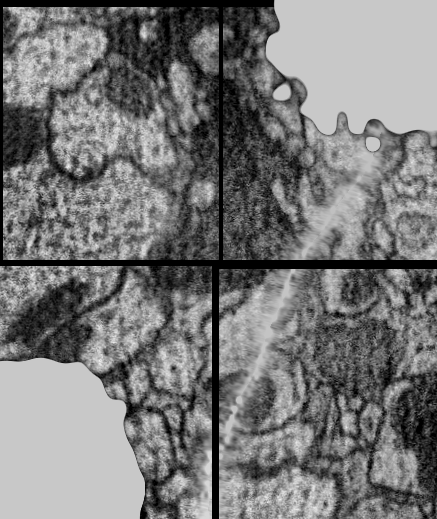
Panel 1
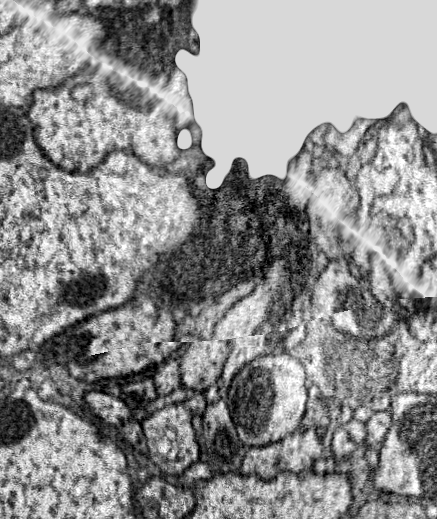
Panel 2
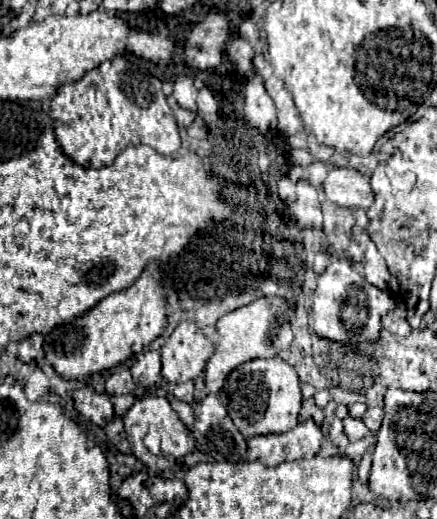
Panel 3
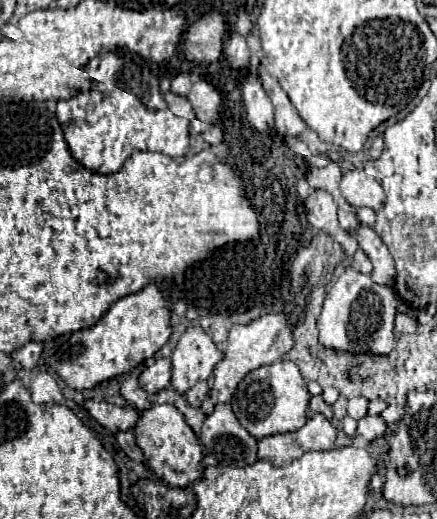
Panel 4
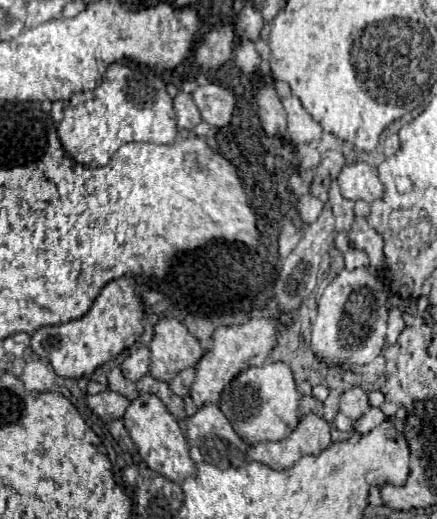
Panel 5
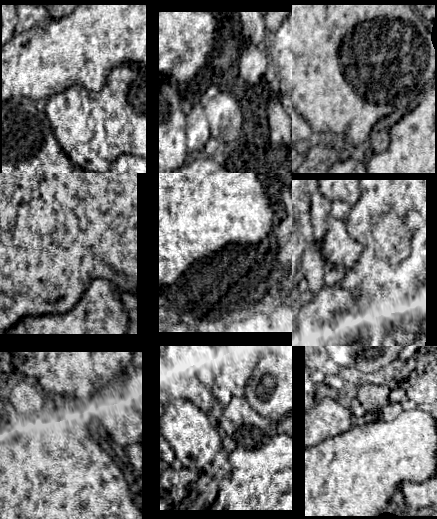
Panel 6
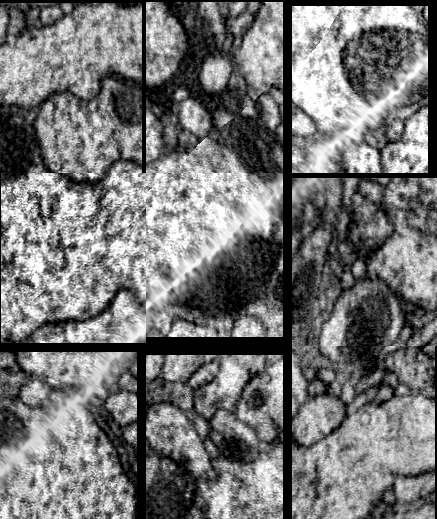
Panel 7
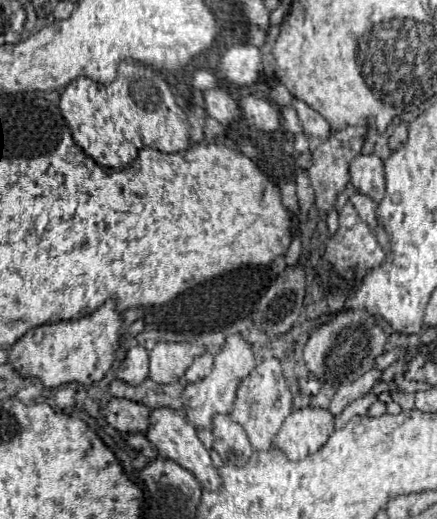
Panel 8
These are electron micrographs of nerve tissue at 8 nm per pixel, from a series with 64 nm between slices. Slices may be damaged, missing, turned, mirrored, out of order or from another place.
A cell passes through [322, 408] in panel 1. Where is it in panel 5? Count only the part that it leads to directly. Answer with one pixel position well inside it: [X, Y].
[309, 405]

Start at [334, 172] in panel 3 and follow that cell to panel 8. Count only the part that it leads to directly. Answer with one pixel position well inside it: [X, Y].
[368, 177]

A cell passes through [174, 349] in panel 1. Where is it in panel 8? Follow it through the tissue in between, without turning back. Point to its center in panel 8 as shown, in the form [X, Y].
[169, 362]

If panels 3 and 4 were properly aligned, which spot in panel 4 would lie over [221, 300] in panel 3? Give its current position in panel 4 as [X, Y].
[231, 306]

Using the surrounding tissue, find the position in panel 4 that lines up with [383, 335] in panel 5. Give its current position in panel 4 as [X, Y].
[391, 343]

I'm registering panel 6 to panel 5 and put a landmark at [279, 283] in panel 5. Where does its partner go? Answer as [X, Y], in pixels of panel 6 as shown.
[280, 269]

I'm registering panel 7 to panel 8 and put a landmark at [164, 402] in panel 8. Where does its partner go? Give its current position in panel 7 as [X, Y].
[168, 401]

